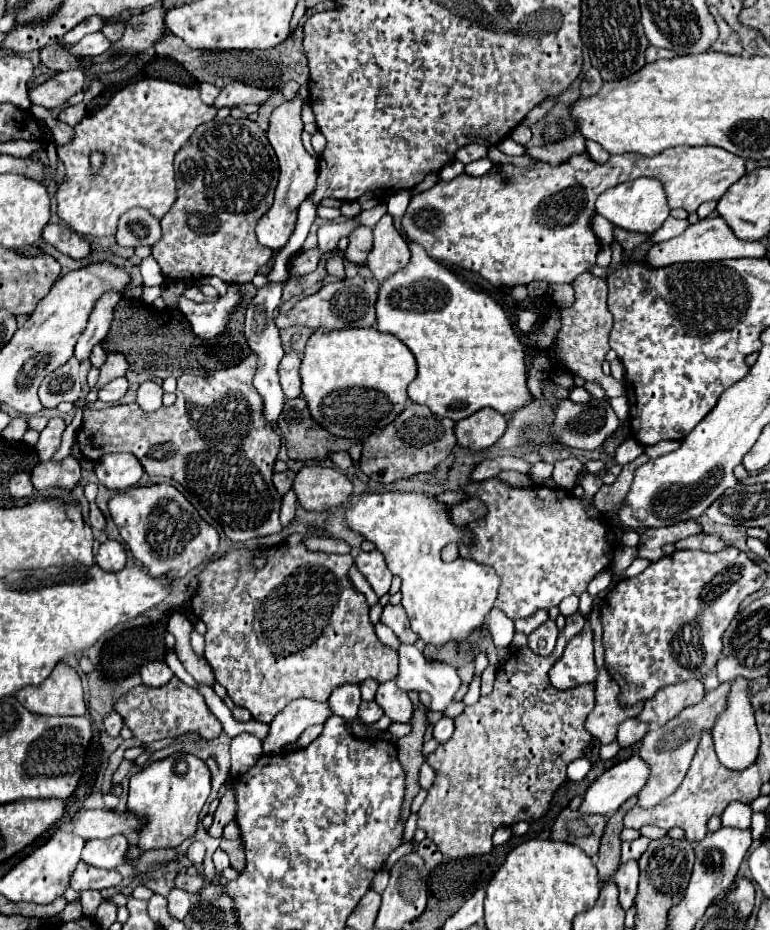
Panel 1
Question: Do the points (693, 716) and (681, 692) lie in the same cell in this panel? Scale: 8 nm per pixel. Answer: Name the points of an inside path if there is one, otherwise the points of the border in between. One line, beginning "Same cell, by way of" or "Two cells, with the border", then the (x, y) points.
Two cells, with the border (650, 727), (662, 726), (668, 723), (670, 719), (675, 719), (684, 709), (699, 703), (704, 698), (705, 692)

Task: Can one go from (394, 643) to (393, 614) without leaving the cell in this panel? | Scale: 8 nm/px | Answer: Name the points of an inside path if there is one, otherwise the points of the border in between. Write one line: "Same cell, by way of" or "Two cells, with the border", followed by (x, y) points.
Two cells, with the border (380, 621), (386, 624), (388, 627), (390, 627), (390, 629), (394, 631), (396, 637), (398, 637), (398, 639), (402, 643)

